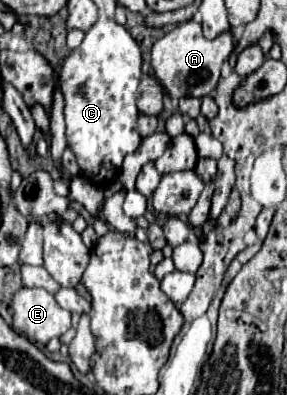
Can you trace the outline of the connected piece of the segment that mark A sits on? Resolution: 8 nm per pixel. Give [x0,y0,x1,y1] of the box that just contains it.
[151,19,235,97]

